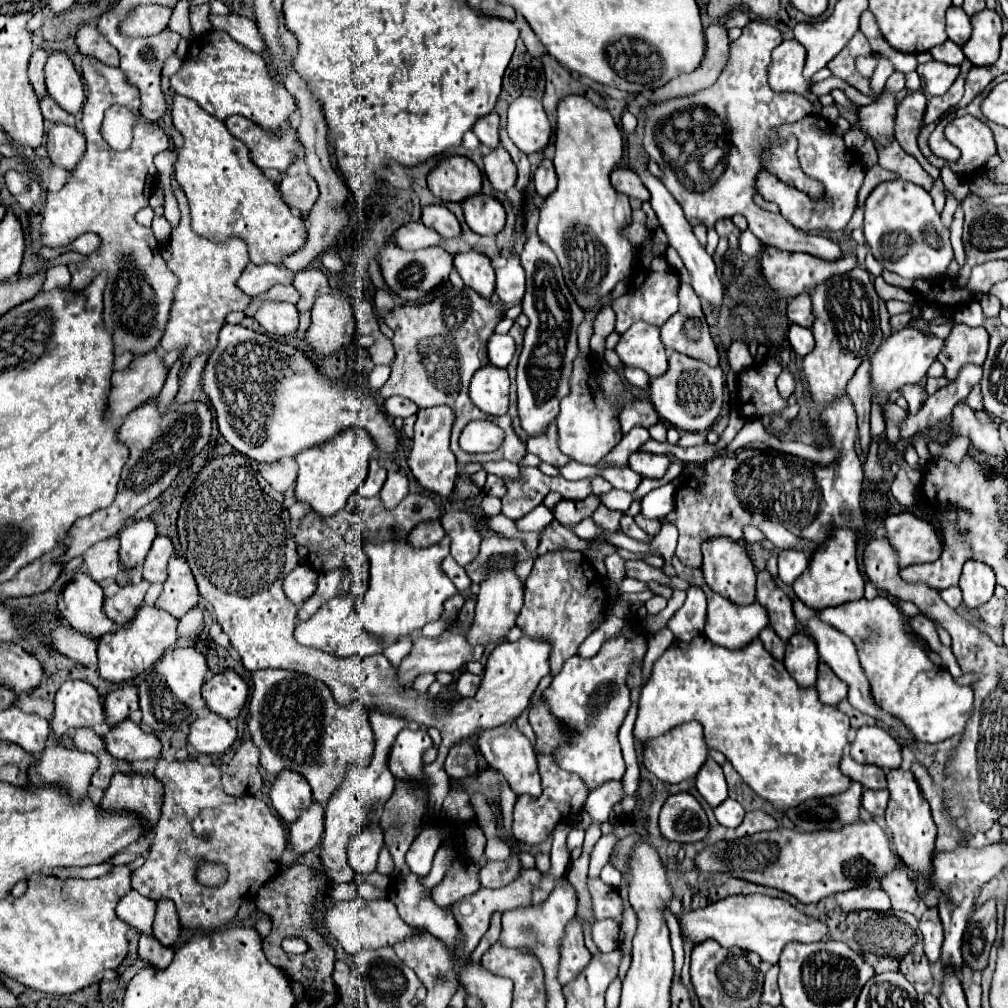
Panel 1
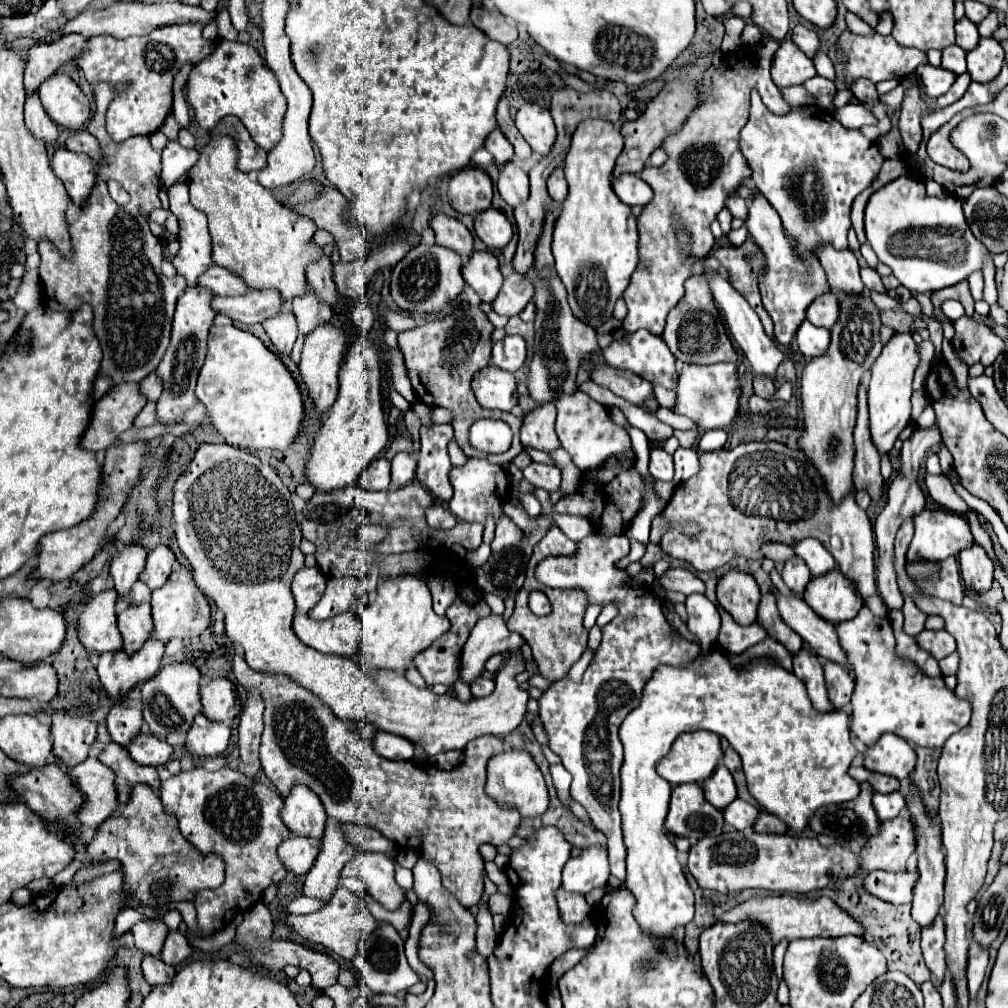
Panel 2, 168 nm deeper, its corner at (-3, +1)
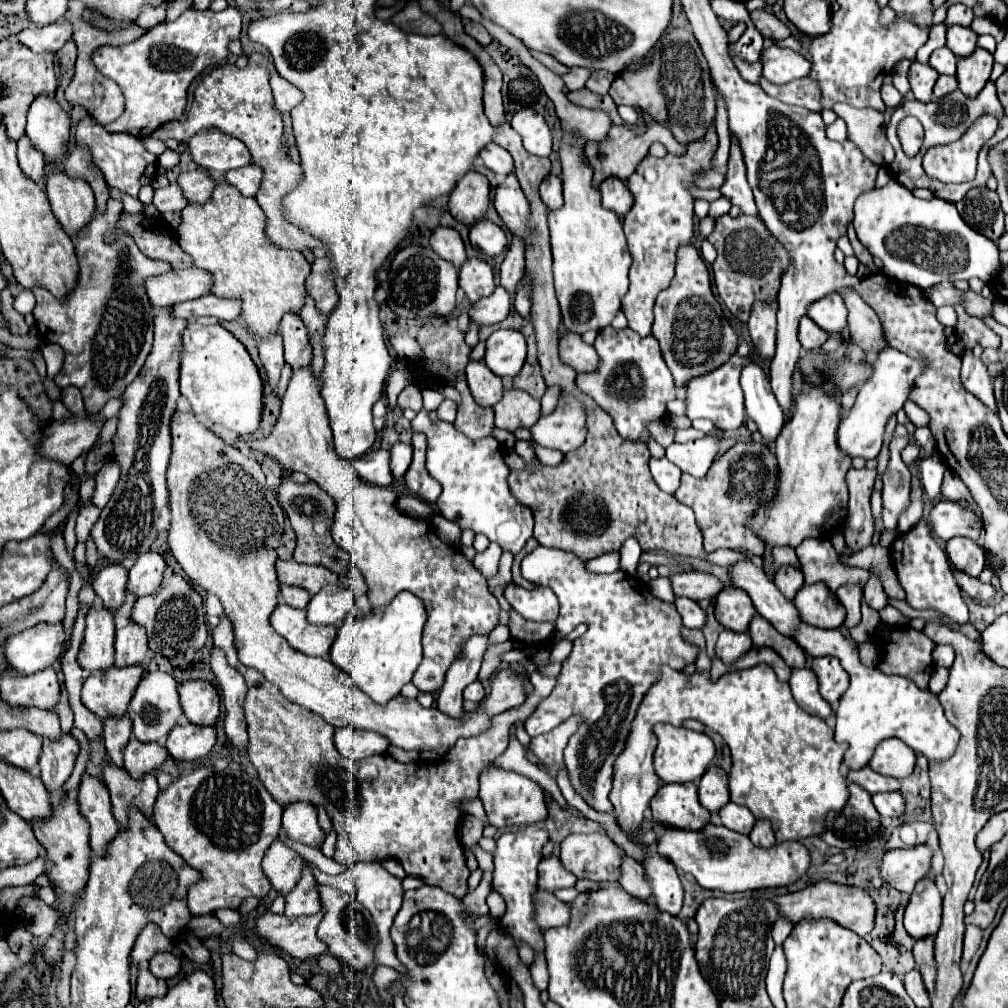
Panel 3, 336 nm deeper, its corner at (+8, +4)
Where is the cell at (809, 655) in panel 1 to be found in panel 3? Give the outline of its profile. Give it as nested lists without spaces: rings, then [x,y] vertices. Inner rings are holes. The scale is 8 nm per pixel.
[[[794,669],[790,677],[790,689],[794,695],[794,701],[810,715],[816,715],[820,719],[828,719],[832,715],[832,707],[822,699],[818,691],[818,679],[808,669]]]

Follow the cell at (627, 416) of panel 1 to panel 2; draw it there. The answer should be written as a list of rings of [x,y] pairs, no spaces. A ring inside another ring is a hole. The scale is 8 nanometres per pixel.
[[[597,366],[595,370],[591,370],[591,380],[595,380],[601,386],[607,386],[613,394],[625,398],[627,402],[639,408],[643,408],[643,402],[653,398],[651,384],[627,370],[617,370],[611,366]]]

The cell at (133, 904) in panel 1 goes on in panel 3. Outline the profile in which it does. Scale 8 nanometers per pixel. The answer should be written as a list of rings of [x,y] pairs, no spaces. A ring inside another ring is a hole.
[[[150,923],[148,927],[144,927],[144,931],[140,933],[134,949],[132,949],[132,959],[134,961],[150,961],[152,955],[156,953],[164,953],[164,951],[172,951],[172,943],[170,939],[166,939],[160,931],[158,925]]]

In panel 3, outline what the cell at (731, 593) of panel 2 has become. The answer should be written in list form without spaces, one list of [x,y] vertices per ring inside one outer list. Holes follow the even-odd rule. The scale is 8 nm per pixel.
[[[728,585],[716,597],[714,615],[724,629],[736,631],[736,633],[746,633],[748,623],[756,615],[756,609],[752,607],[752,601],[748,599],[746,591],[738,591],[736,587]]]

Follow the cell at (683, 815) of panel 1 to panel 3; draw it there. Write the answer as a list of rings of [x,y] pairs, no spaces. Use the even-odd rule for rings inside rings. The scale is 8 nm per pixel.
[[[694,783],[662,785],[652,799],[652,815],[656,823],[700,831],[710,823],[710,813],[698,803],[698,787]]]

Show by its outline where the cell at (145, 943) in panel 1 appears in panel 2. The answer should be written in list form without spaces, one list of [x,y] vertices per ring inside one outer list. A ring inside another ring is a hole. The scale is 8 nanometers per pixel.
[[[151,954],[143,956],[143,976],[149,984],[167,984],[175,976],[175,968],[161,958],[153,958]]]

